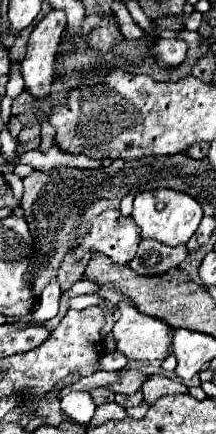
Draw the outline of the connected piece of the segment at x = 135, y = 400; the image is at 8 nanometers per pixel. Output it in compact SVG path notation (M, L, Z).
M142 390L128 396L119 393L115 394L115 402L117 402L118 404L122 404L123 406L121 407L124 408L125 410L137 406L138 404L141 403L142 400L143 400Z

